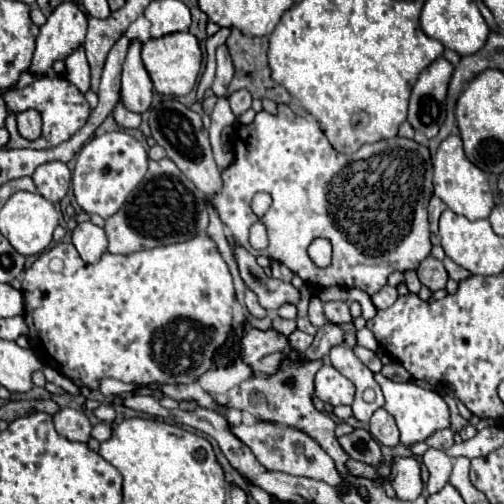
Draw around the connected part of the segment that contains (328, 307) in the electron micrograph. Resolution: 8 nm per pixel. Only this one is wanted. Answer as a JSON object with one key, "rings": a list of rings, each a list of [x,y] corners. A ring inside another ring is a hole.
{"rings":[[[326,302],[324,304],[324,314],[334,324],[348,324],[348,322],[352,322],[352,316],[350,316],[350,310],[348,310],[346,302]]]}

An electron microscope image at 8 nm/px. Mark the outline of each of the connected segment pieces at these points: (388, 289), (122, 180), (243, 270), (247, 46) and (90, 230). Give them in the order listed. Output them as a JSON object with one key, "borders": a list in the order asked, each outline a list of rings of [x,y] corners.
{"borders":[[[[386,284],[380,292],[376,292],[376,294],[372,296],[372,304],[374,304],[378,310],[384,310],[384,308],[392,306],[396,298],[398,298],[398,290]]],[[[106,132],[88,140],[76,156],[72,172],[72,192],[78,206],[88,214],[108,218],[116,214],[130,192],[140,184],[148,168],[148,154],[144,146],[126,132]]],[[[230,238],[230,244],[234,246],[234,258],[238,264],[240,278],[244,280],[246,288],[258,296],[262,308],[278,310],[282,304],[296,304],[300,300],[298,288],[272,276],[266,276],[264,268],[258,266],[256,256],[246,252],[246,248],[242,248],[234,238]]],[[[232,28],[226,46],[234,62],[234,78],[228,86],[230,94],[246,88],[252,98],[270,98],[276,104],[290,104],[290,94],[286,92],[286,88],[270,78],[266,60],[268,38],[244,36],[240,30]]],[[[82,222],[72,232],[72,244],[76,246],[76,250],[84,262],[94,264],[106,252],[108,240],[106,240],[106,232],[102,228],[94,226],[92,222]]]]}

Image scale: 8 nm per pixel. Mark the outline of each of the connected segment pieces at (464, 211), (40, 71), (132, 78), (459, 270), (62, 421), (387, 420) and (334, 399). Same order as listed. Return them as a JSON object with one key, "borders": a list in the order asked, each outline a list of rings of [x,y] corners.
{"borders":[[[[448,136],[436,152],[436,160],[434,160],[434,194],[440,200],[444,200],[446,206],[452,212],[456,212],[460,216],[466,216],[468,220],[488,218],[492,208],[494,208],[494,196],[492,196],[492,190],[490,190],[487,174],[466,158],[460,136]]],[[[62,2],[40,28],[30,72],[34,72],[34,76],[46,76],[56,60],[68,58],[84,44],[86,28],[86,16],[78,6],[74,2]]],[[[140,42],[130,44],[122,68],[122,104],[138,114],[144,114],[152,104],[152,80],[140,60]]],[[[444,258],[444,260],[442,260],[442,264],[444,264],[444,268],[446,268],[448,276],[450,276],[452,280],[456,280],[456,282],[460,282],[460,280],[464,280],[464,278],[468,278],[468,276],[470,276],[470,272],[468,272],[468,270],[464,270],[462,266],[454,264],[450,258]]],[[[62,408],[56,416],[54,416],[54,424],[60,436],[64,436],[66,440],[72,442],[88,442],[90,440],[90,430],[92,424],[86,418],[86,414],[72,410],[72,408]]],[[[378,408],[374,412],[374,416],[370,418],[370,434],[378,442],[382,442],[384,446],[396,446],[396,444],[400,444],[396,422],[394,422],[394,418],[384,408]]],[[[324,364],[314,376],[314,394],[332,406],[352,404],[354,400],[354,384],[344,378],[334,366]]]]}

